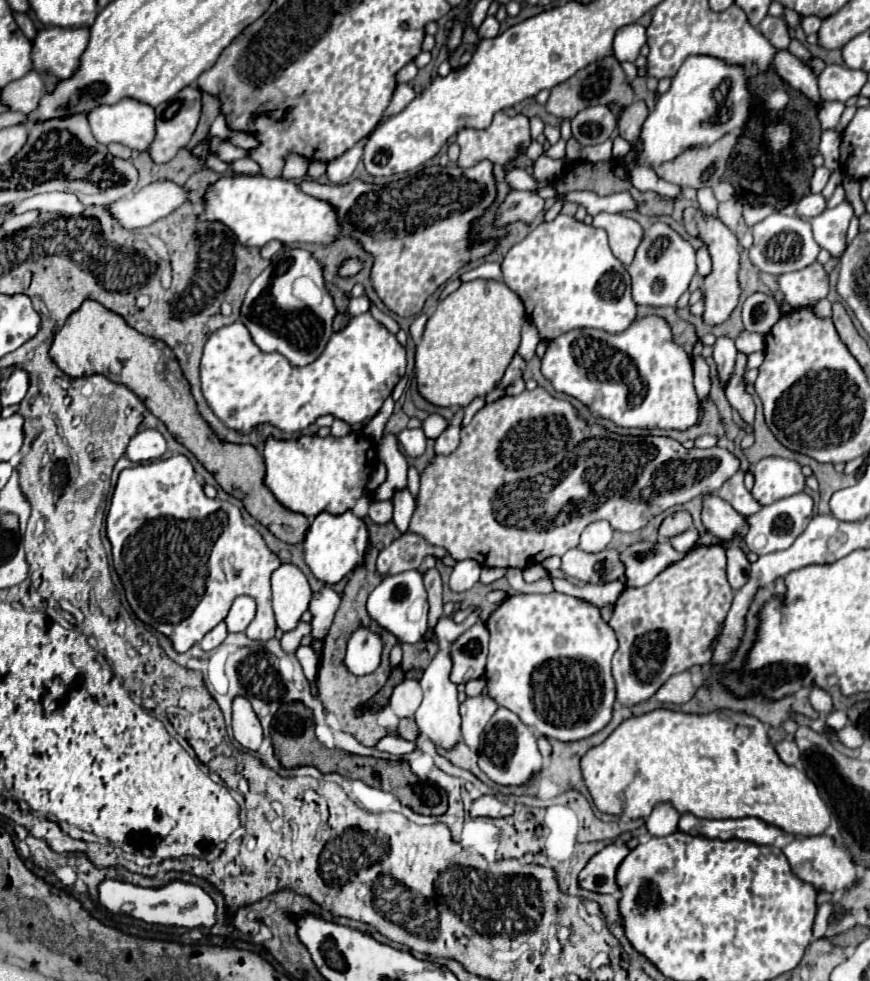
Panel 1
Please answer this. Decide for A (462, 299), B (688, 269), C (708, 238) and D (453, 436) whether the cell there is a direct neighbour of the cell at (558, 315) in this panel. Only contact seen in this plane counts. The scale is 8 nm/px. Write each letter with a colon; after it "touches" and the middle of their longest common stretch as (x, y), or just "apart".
A: touches (517, 297)
B: touches (630, 285)
C: apart
D: apart

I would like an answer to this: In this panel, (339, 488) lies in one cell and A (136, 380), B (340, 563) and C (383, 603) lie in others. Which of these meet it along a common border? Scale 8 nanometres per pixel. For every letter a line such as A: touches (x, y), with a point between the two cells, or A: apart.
A: touches (275, 496)
B: touches (331, 513)
C: apart

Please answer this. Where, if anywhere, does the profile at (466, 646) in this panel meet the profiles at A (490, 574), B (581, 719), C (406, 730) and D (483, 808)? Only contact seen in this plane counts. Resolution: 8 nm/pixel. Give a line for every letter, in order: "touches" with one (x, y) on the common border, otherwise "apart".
A: apart
B: touches (488, 647)
C: apart
D: apart

